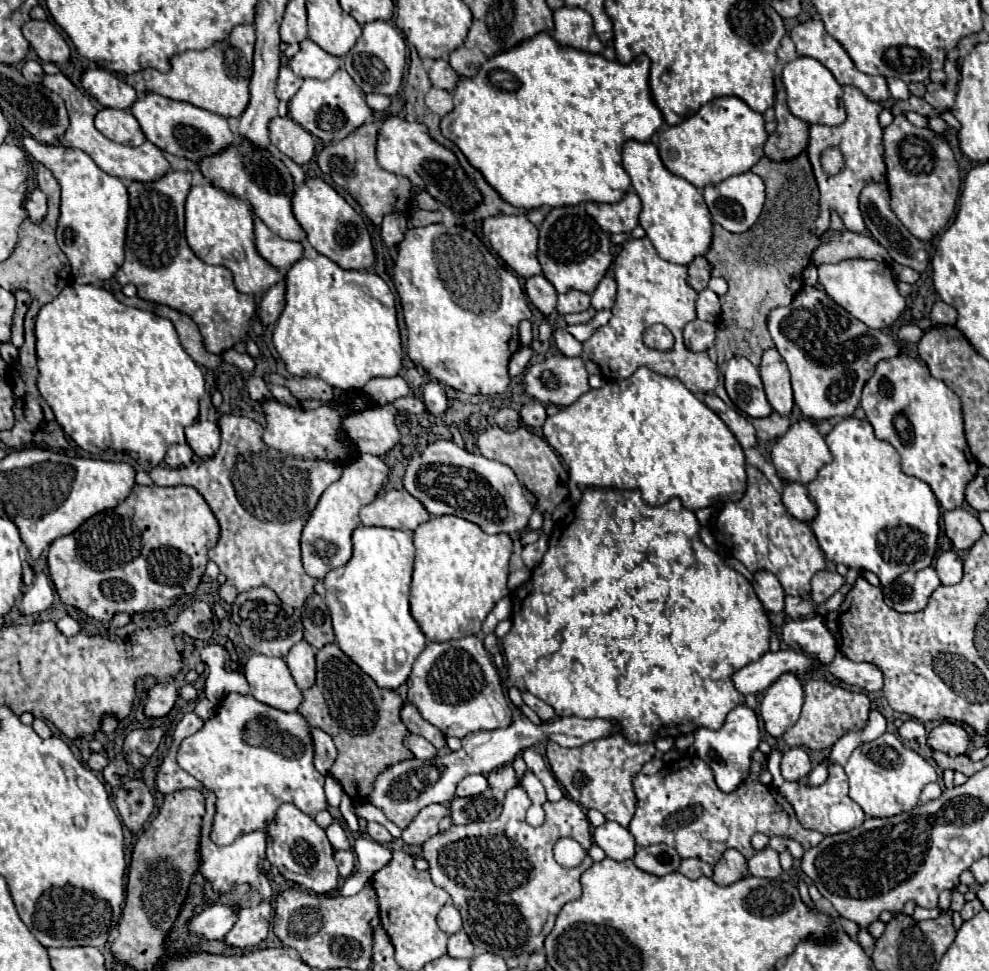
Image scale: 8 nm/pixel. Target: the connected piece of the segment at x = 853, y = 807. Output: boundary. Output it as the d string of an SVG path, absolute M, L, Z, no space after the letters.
M772 750L772 756L768 760L768 770L772 774L772 786L792 804L798 822L808 828L808 830L818 830L824 836L848 832L864 822L864 810L850 800L848 796L848 778L844 774L844 768L840 764L828 764L828 780L818 786L818 788L809 787L807 784L799 782L788 782L780 774L780 752Z

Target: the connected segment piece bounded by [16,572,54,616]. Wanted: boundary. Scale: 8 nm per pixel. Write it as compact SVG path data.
M43 572L37 573L34 578L34 586L24 594L24 598L16 604L16 612L20 616L30 616L42 610L48 610L54 602L54 592L50 588L48 578Z

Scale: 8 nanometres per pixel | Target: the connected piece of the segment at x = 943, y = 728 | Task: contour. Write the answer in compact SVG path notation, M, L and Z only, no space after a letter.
M942 722L928 734L926 748L944 752L948 756L960 756L968 750L968 734L960 724Z

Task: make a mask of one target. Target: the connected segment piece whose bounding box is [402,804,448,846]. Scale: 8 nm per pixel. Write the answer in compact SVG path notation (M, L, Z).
M442 804L426 806L424 810L418 812L418 816L412 820L412 824L402 830L402 840L408 846L422 846L428 838L438 834L438 822L446 812L448 810Z

